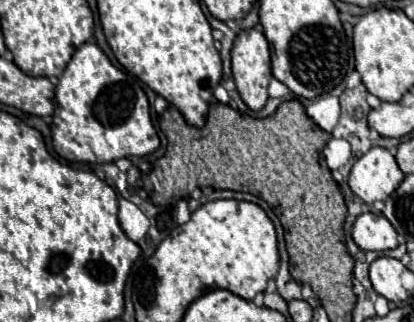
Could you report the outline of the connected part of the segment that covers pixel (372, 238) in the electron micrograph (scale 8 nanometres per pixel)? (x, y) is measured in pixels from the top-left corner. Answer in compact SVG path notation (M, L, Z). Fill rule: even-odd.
M362 213L354 221L352 239L364 251L388 251L398 245L394 227L378 213Z

